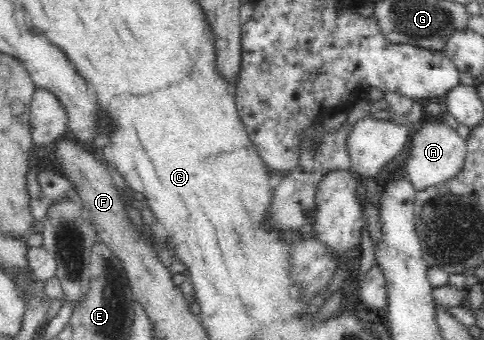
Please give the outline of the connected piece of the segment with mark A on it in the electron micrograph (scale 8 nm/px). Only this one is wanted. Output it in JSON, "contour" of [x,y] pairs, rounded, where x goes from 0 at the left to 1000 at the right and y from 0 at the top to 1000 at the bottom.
{"contour":[[[915,344],[901,353],[878,350],[874,368],[849,397],[849,432],[835,497],[847,526],[847,538],[860,562],[878,562],[882,550],[903,550],[911,538],[924,538],[940,524],[955,500],[963,459],[963,412],[946,397],[940,379],[932,379]]]}

